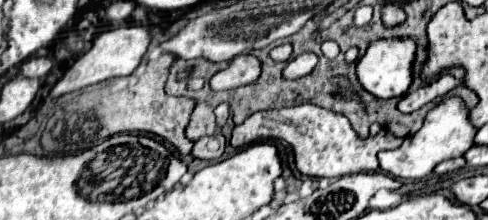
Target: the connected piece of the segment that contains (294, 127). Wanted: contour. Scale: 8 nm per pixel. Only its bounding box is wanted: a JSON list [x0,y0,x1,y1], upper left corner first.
[230,104,402,178]

